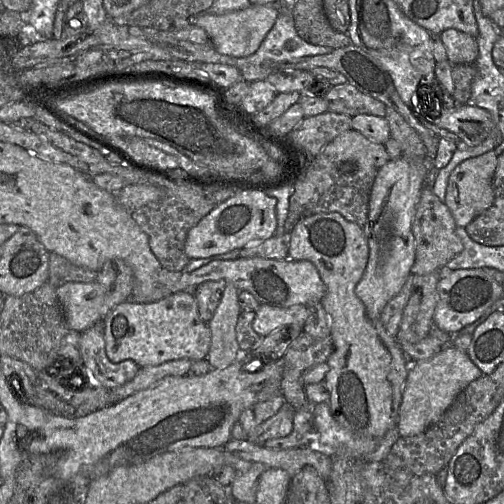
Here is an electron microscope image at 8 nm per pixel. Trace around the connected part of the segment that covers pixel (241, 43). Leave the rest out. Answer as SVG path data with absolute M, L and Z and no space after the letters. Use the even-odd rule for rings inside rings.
M251 4L246 9L222 15L199 14L195 18L195 25L206 31L211 45L217 52L232 57L247 57L258 50L273 27L279 12L280 8L274 4Z

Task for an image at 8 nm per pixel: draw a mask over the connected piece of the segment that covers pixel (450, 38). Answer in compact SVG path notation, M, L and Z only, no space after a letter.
M449 28L440 33L445 47L448 61L452 65L474 64L479 54L479 47L475 37Z

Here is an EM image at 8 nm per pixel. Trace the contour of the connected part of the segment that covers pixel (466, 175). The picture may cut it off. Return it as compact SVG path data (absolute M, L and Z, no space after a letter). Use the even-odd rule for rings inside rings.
M485 153L463 161L451 172L444 204L450 210L456 226L465 228L472 220L492 205L494 200L493 177L496 167L497 156L493 153Z

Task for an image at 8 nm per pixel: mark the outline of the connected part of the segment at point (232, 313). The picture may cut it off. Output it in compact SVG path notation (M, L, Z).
M227 283L217 309L207 323L211 331L211 345L206 360L212 369L221 369L232 364L241 354L236 340L236 324L241 308L239 290Z

